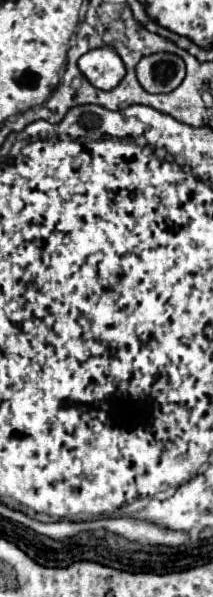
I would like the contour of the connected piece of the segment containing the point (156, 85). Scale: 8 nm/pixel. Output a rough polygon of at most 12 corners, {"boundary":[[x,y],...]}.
{"boundary":[[174,54],[138,62],[136,78],[150,94],[168,94],[184,80]]}

